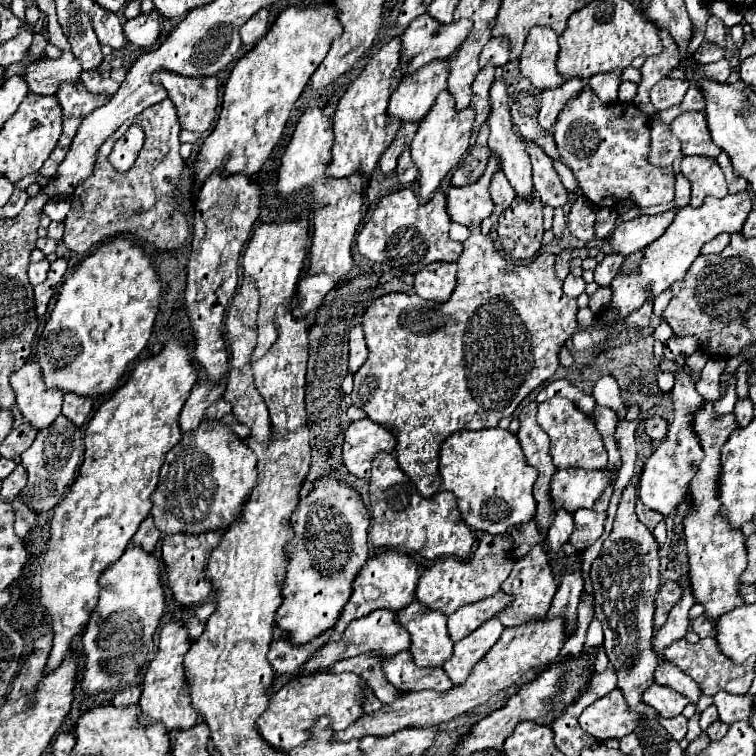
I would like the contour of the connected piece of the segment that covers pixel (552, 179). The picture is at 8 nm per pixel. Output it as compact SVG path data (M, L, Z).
M524 140L524 146L526 146L526 152L530 156L530 164L532 164L532 176L534 176L534 190L538 192L540 200L552 208L556 206L564 206L566 200L568 200L568 192L566 188L562 186L558 174L554 172L552 168L552 162L550 162L550 156L540 150L538 144L534 142L528 142Z

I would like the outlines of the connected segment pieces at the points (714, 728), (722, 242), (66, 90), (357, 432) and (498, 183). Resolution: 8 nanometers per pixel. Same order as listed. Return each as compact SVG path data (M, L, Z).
M716 720L716 722L712 722L710 726L708 726L708 730L706 730L706 734L710 736L710 740L712 742L716 742L716 740L722 740L724 736L726 736L726 732L728 732L728 724L724 724L724 722L720 722L720 720Z
M722 232L722 234L718 234L716 238L712 238L712 240L702 248L702 254L718 254L720 250L724 250L726 244L730 244L730 234Z
M62 84L60 90L56 92L56 96L64 110L64 132L62 132L62 138L58 140L58 146L54 148L54 154L50 154L50 158L46 160L46 166L42 166L42 170L40 170L42 176L56 174L66 152L70 150L70 144L74 140L74 134L76 134L82 118L86 118L86 114L90 114L92 110L104 106L108 100L102 94L90 94L82 84L78 84L78 86Z
M370 418L350 424L344 432L344 450L342 460L348 472L360 480L370 478L370 464L374 454L392 452L396 438L390 430L374 424Z
M498 170L498 174L494 174L494 178L492 178L490 196L492 196L494 204L500 206L502 210L506 210L510 206L510 202L516 198L514 188L510 186L510 182L506 182L506 176L502 174L502 170Z

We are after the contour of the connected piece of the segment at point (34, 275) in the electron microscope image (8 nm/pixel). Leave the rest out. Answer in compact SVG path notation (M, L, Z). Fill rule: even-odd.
M46 258L42 262L38 262L38 264L30 264L28 266L28 280L30 280L32 286L36 286L36 284L40 284L40 282L46 280L48 266L50 266L50 262Z

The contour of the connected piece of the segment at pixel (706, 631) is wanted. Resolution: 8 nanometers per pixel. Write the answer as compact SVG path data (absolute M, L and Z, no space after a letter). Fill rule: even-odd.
M702 616L694 618L692 630L694 630L700 638L704 638L704 636L714 636L714 628L712 628L712 626L706 622L706 618L702 618Z

